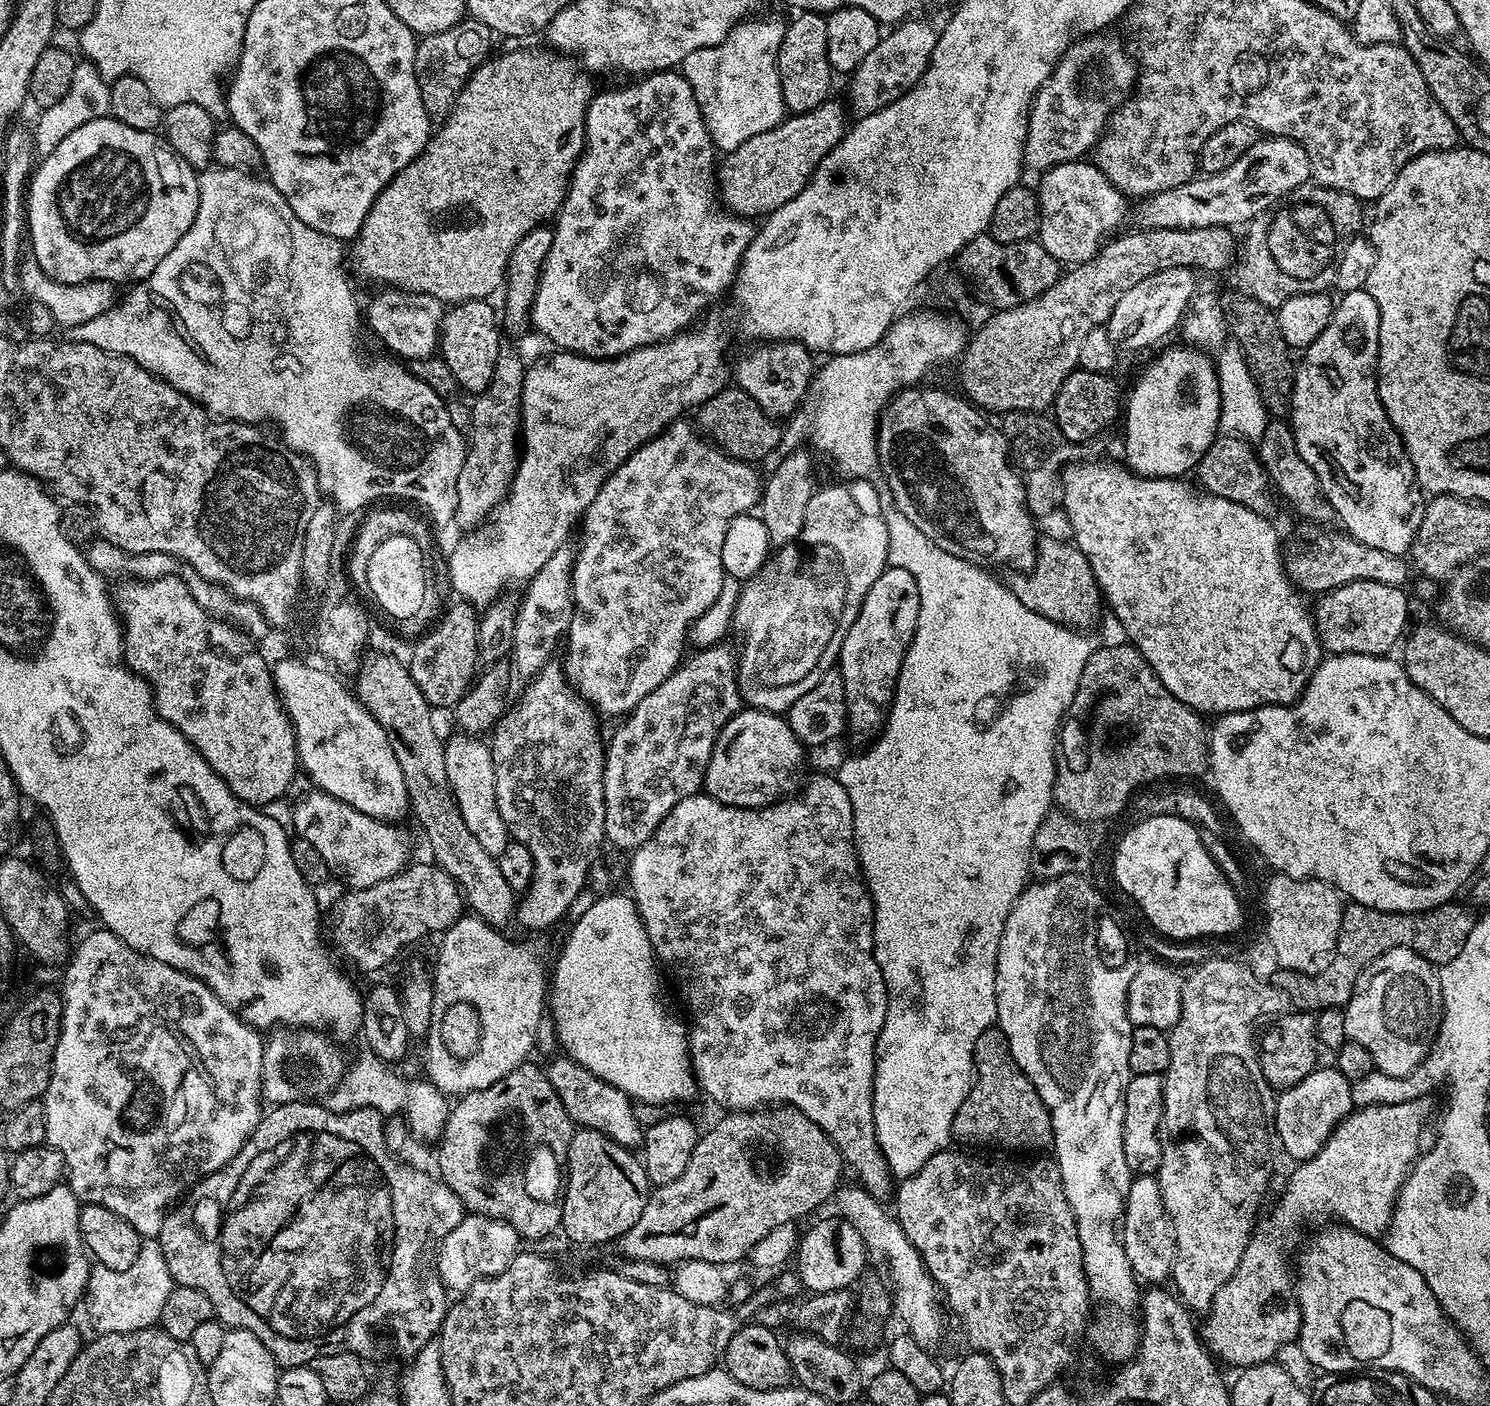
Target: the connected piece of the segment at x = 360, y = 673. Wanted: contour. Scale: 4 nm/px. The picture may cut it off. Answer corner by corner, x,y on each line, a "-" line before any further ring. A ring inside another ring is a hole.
384,652
370,656
355,673
354,695
390,738
394,758
398,758
398,766
402,766
411,815
416,815
417,822
424,827
424,836
432,847
431,859
442,871
450,874
463,892
467,907
475,915
497,930
507,929
516,914
518,894
510,890
506,878
502,878
496,857
486,854
482,842
478,842
478,838
470,834
466,822
462,822
462,810
458,810
458,802
446,778
445,741
436,733
432,705
426,702
422,690
418,690
403,659
387,656

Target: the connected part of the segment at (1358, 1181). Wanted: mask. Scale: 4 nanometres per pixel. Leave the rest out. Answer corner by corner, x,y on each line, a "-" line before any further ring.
1403,1100
1401,1104
1369,1104
1357,1107
1349,1112
1348,1117
1332,1131
1330,1138
1324,1143
1322,1150
1318,1150
1318,1154
1314,1154
1314,1158
1295,1165
1296,1169
1289,1174
1288,1185
1285,1186
1284,1193
1280,1196
1280,1201
1273,1206
1272,1213
1268,1216
1268,1221
1265,1224
1263,1221
1253,1231
1252,1238
1248,1241
1246,1250
1242,1254
1242,1262
1238,1262
1238,1270
1234,1270
1234,1274
1226,1282
1226,1286
1222,1286
1222,1290
1218,1290
1218,1294
1214,1294
1214,1302
1209,1306
1206,1315
1203,1317
1203,1320
1205,1320
1204,1328
1202,1324
1202,1343
1217,1361
1223,1362
1225,1360
1228,1364
1237,1364
1237,1369
1240,1370
1251,1368
1253,1364
1267,1364
1275,1357
1278,1346
1286,1346
1286,1342
1296,1340
1299,1337
1300,1304
1296,1301
1294,1272
1290,1267
1290,1260
1288,1264
1288,1252
1294,1251
1293,1253
1295,1253
1301,1243
1300,1232
1296,1228
1302,1227
1307,1220
1324,1220
1320,1222
1339,1222
1355,1226
1359,1228
1362,1234
1373,1238
1379,1237
1388,1231
1388,1223
1392,1220
1392,1207
1396,1204
1396,1196
1400,1193
1400,1187
1404,1185
1404,1179
1408,1177
1408,1173
1418,1156
1418,1151
1416,1152
1416,1135
1420,1132
1420,1108
1418,1105
1419,1103
1416,1100

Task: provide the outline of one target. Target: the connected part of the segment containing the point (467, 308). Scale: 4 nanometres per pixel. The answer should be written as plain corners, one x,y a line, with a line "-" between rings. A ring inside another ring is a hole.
487,299
464,300
445,311
444,322
440,325
438,356
450,368
459,387
471,394
482,393
490,386
502,343
502,324
497,309
495,312
488,303

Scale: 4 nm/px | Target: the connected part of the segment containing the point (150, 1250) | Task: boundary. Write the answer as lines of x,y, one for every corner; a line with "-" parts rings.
143,1239
136,1262
129,1270
116,1272
96,1264
91,1267
84,1304
96,1332
126,1333
136,1329
153,1327
161,1316
166,1298
176,1286
169,1272
159,1239

